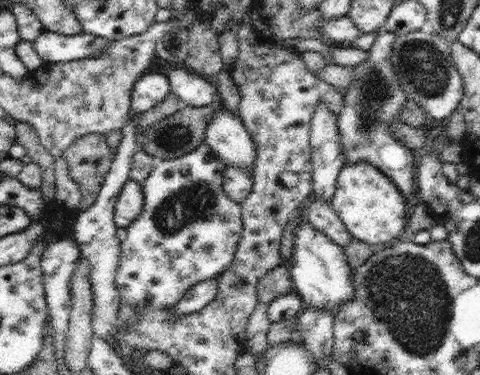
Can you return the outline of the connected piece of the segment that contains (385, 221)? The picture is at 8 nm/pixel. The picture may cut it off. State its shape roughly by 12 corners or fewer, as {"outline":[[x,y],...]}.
{"outline":[[364,162],[339,171],[331,204],[353,239],[395,241],[406,196]]}

